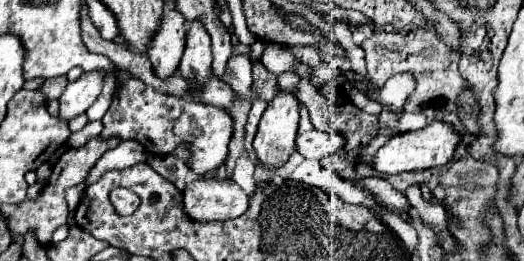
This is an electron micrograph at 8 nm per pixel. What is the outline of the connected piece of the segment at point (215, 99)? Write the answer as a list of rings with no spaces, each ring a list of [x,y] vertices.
[[[211,76],[207,88],[203,92],[195,92],[193,98],[199,100],[199,102],[205,102],[205,104],[211,104],[211,106],[231,106],[233,104],[233,90],[229,84],[217,80]]]

